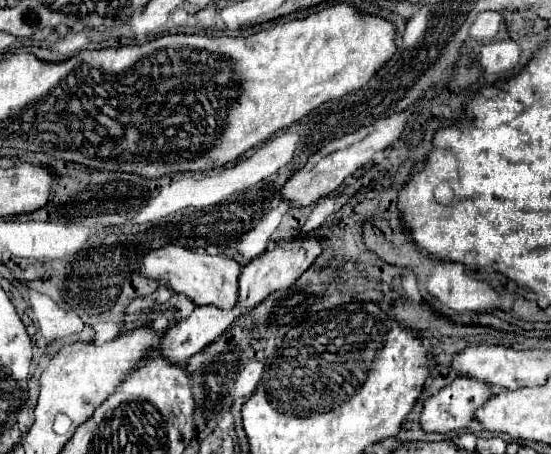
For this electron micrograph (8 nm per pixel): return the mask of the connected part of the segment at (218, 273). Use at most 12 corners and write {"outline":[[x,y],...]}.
{"outline":[[180,245],[144,253],[138,273],[196,305],[232,309],[242,267]]}

